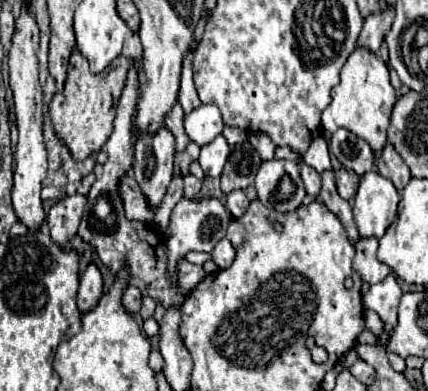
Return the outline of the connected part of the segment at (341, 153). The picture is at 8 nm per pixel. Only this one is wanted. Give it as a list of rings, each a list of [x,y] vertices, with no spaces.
[[[344,128],[332,134],[330,152],[340,160],[346,170],[354,170],[358,176],[374,168],[374,150],[368,146],[366,140]]]

